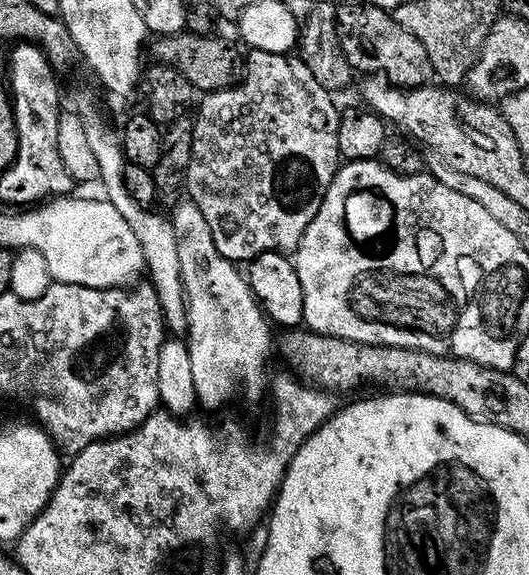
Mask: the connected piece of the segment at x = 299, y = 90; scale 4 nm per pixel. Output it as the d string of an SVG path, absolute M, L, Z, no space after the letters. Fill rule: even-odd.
M251 49L246 52L245 70L234 87L227 87L224 91L213 91L204 94L198 100L197 110L193 115L195 121L193 125L193 153L187 170L185 191L189 196L190 202L195 203L197 209L201 209L205 221L209 221L209 229L213 233L213 241L220 249L231 247L229 255L232 260L240 261L239 259L243 259L242 261L250 261L266 251L294 252L305 233L305 229L309 229L309 221L313 221L313 217L317 217L317 209L321 209L321 201L325 197L325 193L329 189L336 171L341 166L341 156L337 149L339 116L333 111L331 115L331 111L327 107L295 107L295 103L291 99L323 99L328 98L328 95L329 92L319 84L317 77L313 77L313 73L309 73L309 69L303 64L303 60L294 54L271 53ZM255 99L279 100L276 103L269 104L268 107L255 107Z

